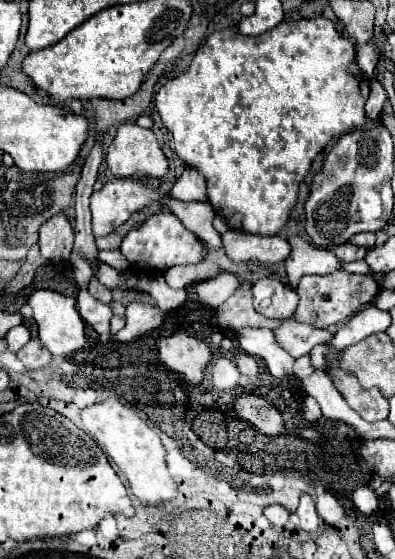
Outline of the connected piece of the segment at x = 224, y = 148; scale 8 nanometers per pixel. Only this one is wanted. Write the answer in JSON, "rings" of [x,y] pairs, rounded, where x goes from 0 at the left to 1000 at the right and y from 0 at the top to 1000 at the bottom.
{"rings":[[[765,32],[765,36],[729,36],[729,39],[709,39],[704,47],[694,47],[678,57],[663,57],[653,64],[618,64],[608,61],[597,50],[587,54],[557,54],[542,57],[522,68],[522,75],[496,89],[496,100],[481,114],[481,122],[425,143],[400,165],[395,165],[395,197],[405,200],[410,222],[435,236],[441,243],[441,268],[451,275],[451,283],[491,301],[496,308],[506,308],[522,318],[522,333],[527,333],[527,358],[542,372],[542,379],[582,404],[582,411],[603,411],[603,415],[628,415],[628,419],[653,419],[653,422],[699,422],[729,397],[734,379],[744,376],[749,361],[754,361],[754,340],[759,340],[759,326],[775,318],[775,311],[790,301],[795,283],[846,250],[861,247],[901,229],[916,229],[927,222],[927,200],[922,200],[922,186],[932,179],[932,140],[927,132],[911,125],[906,111],[901,111],[901,89],[896,79],[876,68],[866,68],[856,61],[856,54],[846,50],[846,39],[830,32]]]}

